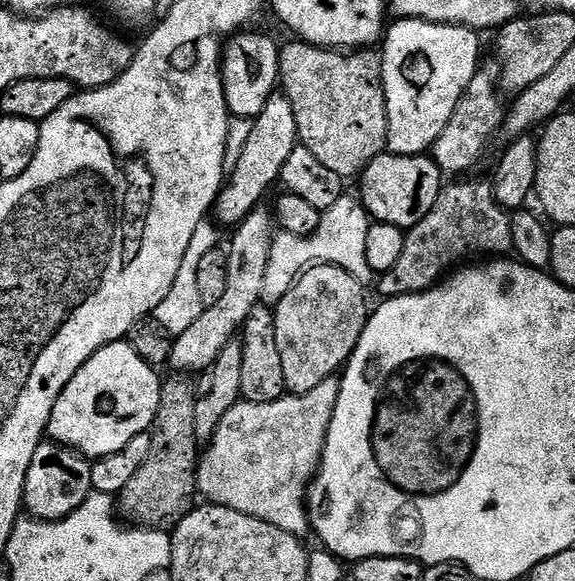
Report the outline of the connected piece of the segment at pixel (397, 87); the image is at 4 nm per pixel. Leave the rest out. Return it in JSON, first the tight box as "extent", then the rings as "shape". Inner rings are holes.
{"extent":[380,18,483,156],"shape":[[[400,18],[393,24],[395,26],[385,31],[380,42],[382,83],[388,112],[386,150],[404,156],[426,154],[433,147],[440,132],[444,132],[448,120],[452,120],[452,112],[456,112],[460,96],[464,96],[468,84],[472,84],[474,77],[480,73],[480,59],[483,57],[482,46],[478,43],[480,34],[468,26],[449,26],[411,18]]]}

